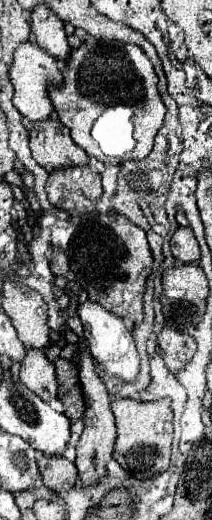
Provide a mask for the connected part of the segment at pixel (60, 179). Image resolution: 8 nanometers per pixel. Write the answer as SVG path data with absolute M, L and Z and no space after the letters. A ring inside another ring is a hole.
M89 166L53 170L47 180L47 194L55 208L61 208L65 200L71 200L77 212L95 212L95 206L103 194L101 176L91 172Z

